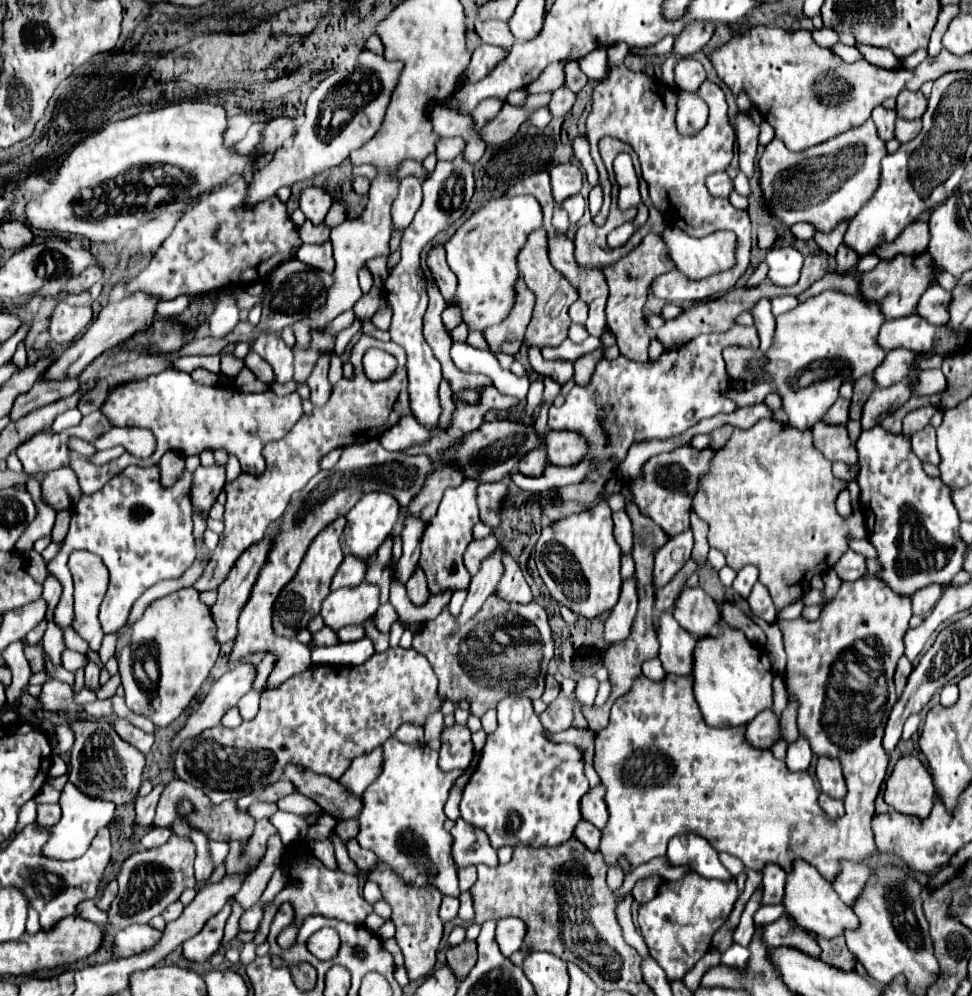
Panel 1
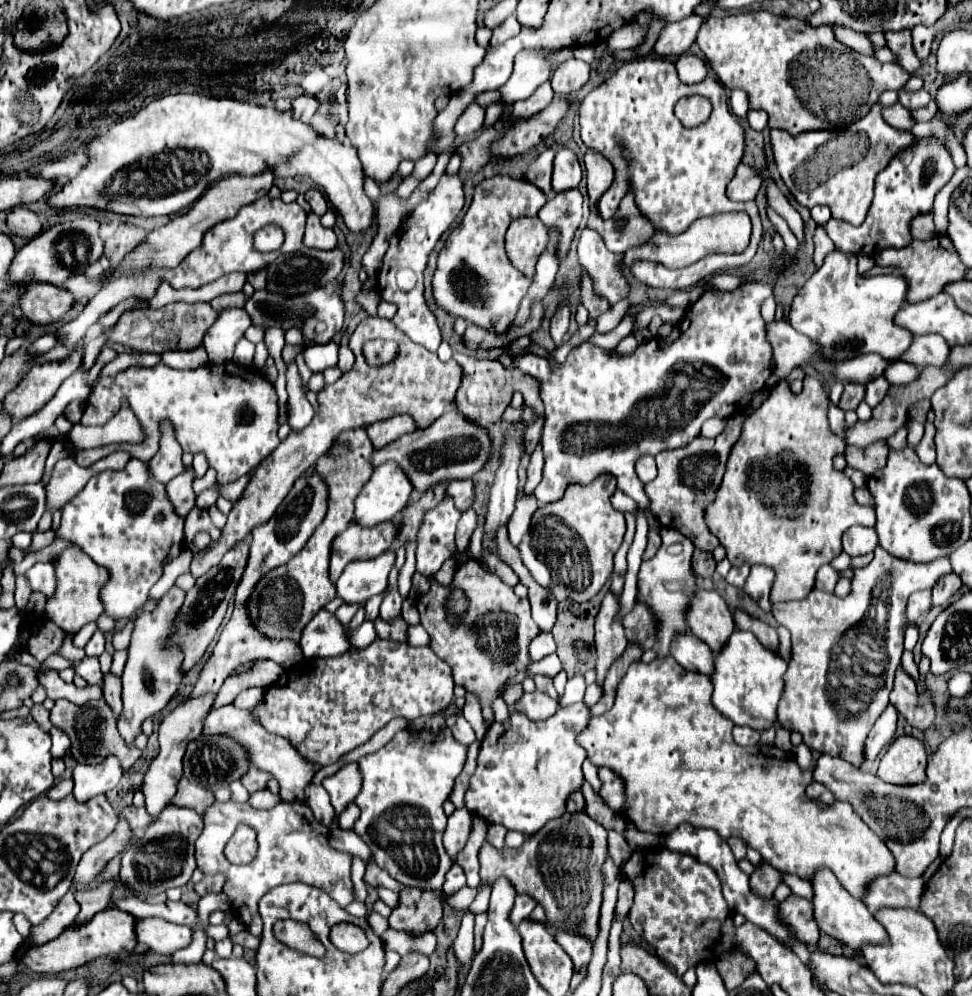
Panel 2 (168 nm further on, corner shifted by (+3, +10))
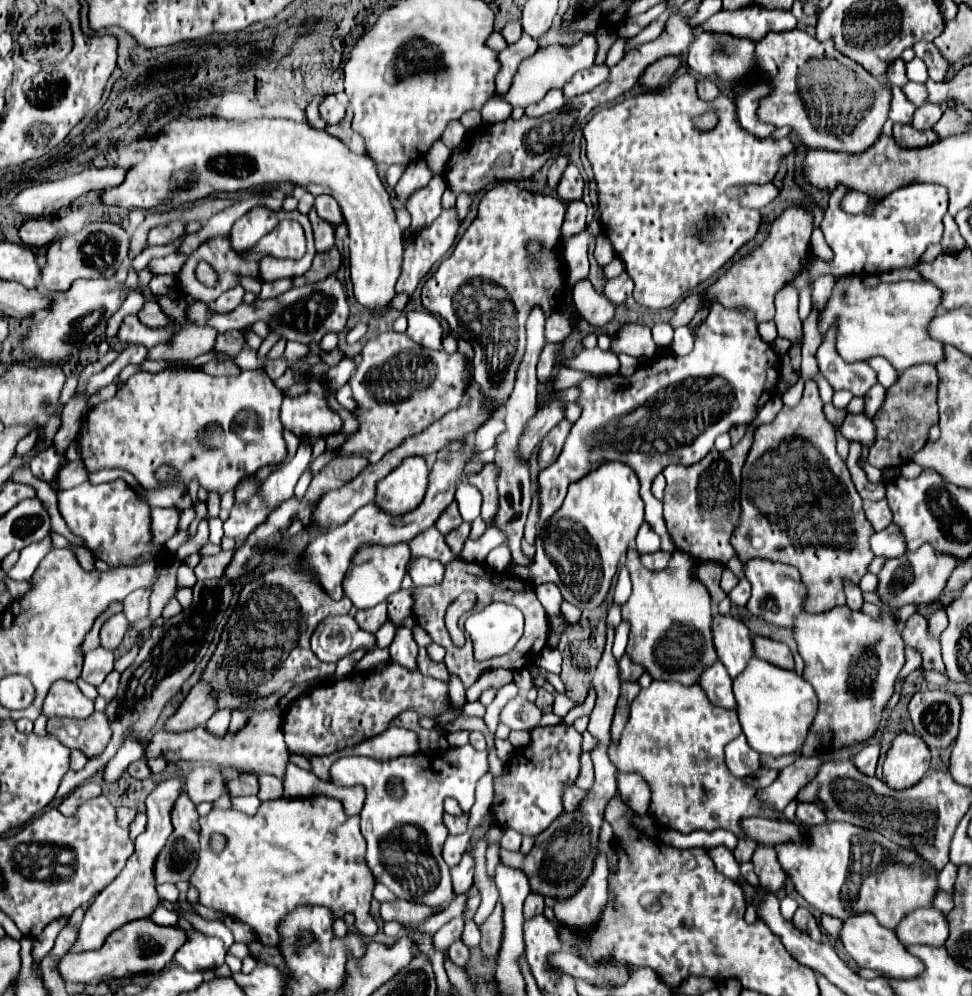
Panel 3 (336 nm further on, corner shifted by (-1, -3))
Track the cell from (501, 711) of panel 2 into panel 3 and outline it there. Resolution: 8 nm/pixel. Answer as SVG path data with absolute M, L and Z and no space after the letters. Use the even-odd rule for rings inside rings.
M512 731L510 741L516 749L524 749L530 743L530 731Z

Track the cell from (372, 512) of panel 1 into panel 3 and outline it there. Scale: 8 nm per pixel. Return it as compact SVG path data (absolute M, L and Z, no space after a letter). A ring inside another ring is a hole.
M412 455L378 483L376 503L390 515L412 511L422 503L426 495L428 477L430 467L426 463L426 457Z

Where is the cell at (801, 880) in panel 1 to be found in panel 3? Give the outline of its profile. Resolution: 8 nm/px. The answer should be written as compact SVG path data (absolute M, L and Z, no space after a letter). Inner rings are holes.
M866 913L866 915L854 915L846 919L840 933L840 941L844 943L846 953L858 963L858 967L876 969L888 979L914 979L924 971L924 963L920 963L920 959L910 955L906 947L900 943L900 939L896 937L896 933L892 929L882 927L874 915Z

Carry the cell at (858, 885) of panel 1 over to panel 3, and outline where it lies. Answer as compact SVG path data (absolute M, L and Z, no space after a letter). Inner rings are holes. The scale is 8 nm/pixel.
M918 909L902 919L896 935L904 945L942 947L948 939L948 921L936 909Z

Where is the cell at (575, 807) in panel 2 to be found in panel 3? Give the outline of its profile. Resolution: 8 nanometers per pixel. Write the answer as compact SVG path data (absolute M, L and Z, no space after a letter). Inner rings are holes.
M578 785L566 787L566 789L564 789L564 795L562 795L564 809L566 809L566 811L574 811L574 809L580 805L580 801L582 801L582 797L584 797L584 795L586 795L586 793L584 793Z

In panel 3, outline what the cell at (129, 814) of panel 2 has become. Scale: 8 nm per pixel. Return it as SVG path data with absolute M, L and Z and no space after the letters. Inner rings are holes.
M116 807L116 823L120 823L120 827L128 827L134 817L136 817L136 811L134 809Z

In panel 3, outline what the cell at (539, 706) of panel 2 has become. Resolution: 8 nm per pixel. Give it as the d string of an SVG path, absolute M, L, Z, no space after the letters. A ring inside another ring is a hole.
M524 695L514 697L504 705L500 711L500 723L508 725L510 729L534 729L542 717L542 711L524 699Z

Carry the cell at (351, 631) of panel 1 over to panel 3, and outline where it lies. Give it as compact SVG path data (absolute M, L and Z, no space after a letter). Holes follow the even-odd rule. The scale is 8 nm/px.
M400 589L388 597L388 619L394 625L400 625L408 615L412 615L412 589Z

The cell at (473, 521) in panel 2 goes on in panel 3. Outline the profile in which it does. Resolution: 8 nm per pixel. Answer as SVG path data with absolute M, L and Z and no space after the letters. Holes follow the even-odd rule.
M462 523L460 527L456 527L456 531L450 531L450 533L446 535L446 543L448 543L448 547L452 549L454 555L460 555L462 545L464 545L468 533L470 533L470 523Z

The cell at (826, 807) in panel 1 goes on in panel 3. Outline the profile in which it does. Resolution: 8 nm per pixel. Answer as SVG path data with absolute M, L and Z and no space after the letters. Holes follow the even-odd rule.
M802 803L802 805L798 805L796 819L800 823L824 823L826 815L824 815L824 811L818 805L814 805L814 803Z

